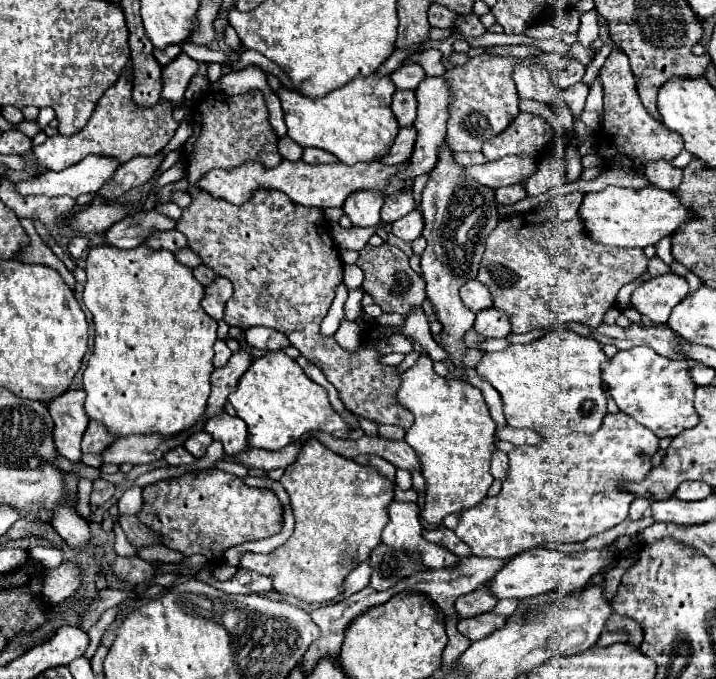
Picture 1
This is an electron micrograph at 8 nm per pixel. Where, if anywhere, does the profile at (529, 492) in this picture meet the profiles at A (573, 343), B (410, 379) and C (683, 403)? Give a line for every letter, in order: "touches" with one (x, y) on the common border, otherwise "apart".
A: touches (578, 432)
B: touches (473, 505)
C: touches (640, 423)

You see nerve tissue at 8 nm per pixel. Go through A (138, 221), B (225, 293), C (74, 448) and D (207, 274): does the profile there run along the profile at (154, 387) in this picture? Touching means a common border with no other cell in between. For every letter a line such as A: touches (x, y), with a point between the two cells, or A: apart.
A: touches (121, 248)
B: touches (204, 309)
C: touches (83, 404)
D: touches (197, 279)

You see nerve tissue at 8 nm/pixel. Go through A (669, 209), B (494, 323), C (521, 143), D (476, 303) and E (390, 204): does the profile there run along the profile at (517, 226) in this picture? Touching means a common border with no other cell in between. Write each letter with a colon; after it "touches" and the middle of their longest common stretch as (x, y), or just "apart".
A: touches (599, 241)
B: touches (505, 316)
C: apart
D: touches (488, 290)
E: apart

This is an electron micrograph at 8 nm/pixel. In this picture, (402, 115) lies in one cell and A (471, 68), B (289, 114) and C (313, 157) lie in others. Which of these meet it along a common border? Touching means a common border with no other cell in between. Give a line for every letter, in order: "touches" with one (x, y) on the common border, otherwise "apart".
A: apart
B: touches (392, 109)
C: apart

